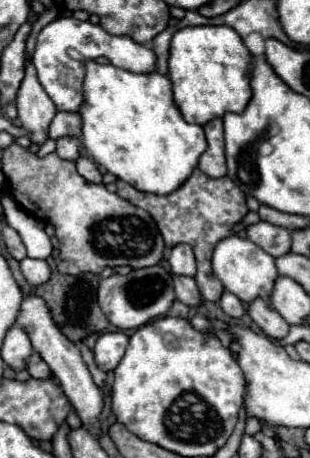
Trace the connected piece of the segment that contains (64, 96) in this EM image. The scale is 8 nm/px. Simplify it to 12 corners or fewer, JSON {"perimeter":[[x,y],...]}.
{"perimeter":[[59,16],[37,36],[33,66],[57,110],[79,112],[85,62],[155,70],[147,44]]}

